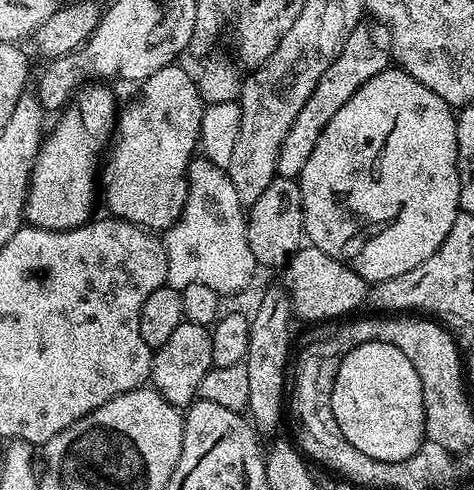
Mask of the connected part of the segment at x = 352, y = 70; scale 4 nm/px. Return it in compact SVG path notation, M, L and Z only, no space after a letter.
M361 24L354 32L350 32L350 40L334 60L334 64L330 64L330 68L322 72L322 80L318 80L314 92L310 92L310 100L306 100L302 112L298 112L298 120L290 124L290 132L286 132L286 140L282 140L282 148L278 154L276 172L279 177L299 179L302 168L306 168L306 160L310 160L310 152L314 152L314 144L318 144L318 138L322 136L326 124L330 124L334 112L338 112L338 108L342 108L342 104L346 104L346 100L350 100L350 96L354 96L354 92L358 92L358 88L366 84L366 80L389 69L390 58L385 47L380 47L372 39L366 26Z

